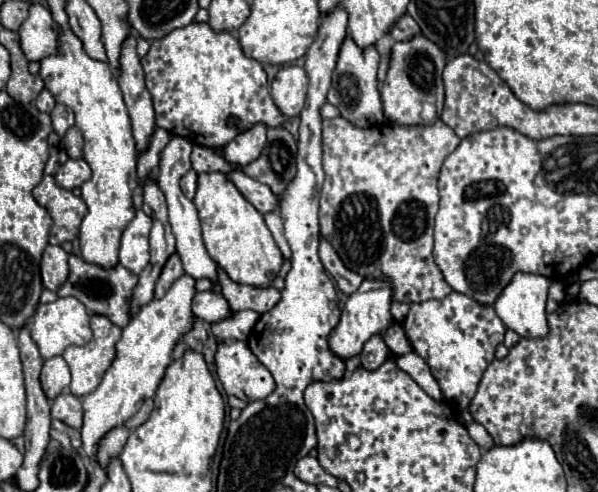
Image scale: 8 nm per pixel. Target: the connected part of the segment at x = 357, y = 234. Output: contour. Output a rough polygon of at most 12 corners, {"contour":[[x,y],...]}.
{"contour":[[323,120],[321,236],[393,302],[453,290],[433,260],[459,138]]}

